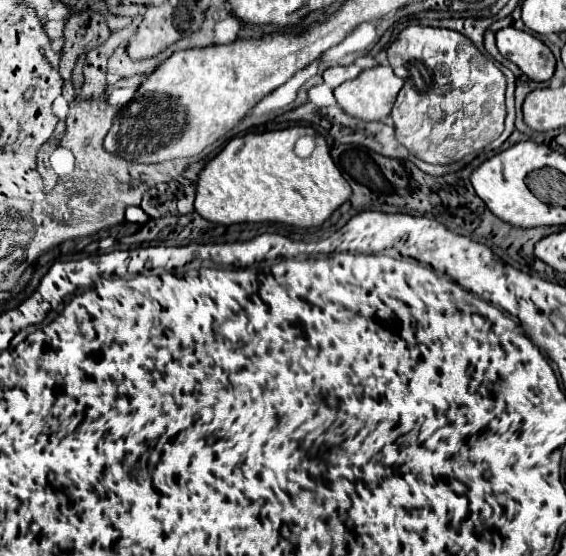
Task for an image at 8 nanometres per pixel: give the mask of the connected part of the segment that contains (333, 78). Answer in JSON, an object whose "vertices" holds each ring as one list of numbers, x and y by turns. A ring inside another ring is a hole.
{"vertices":[[350,64,350,66,332,66,332,68,326,68,324,70,324,82,330,86,330,88,336,88,340,86,342,82,346,80,352,80,360,74,362,70,356,66,356,64]]}

